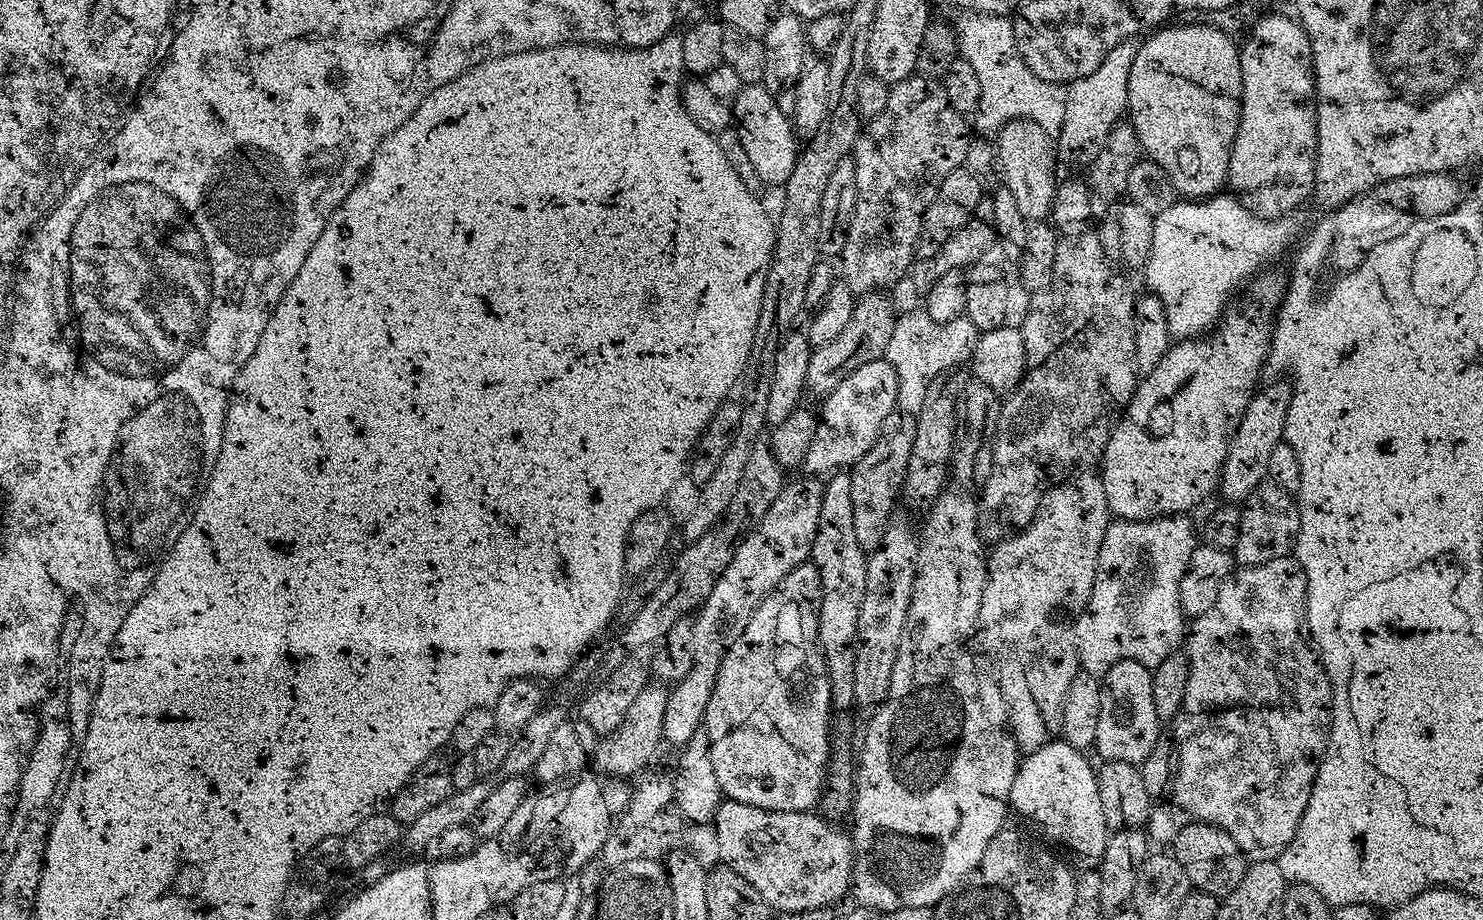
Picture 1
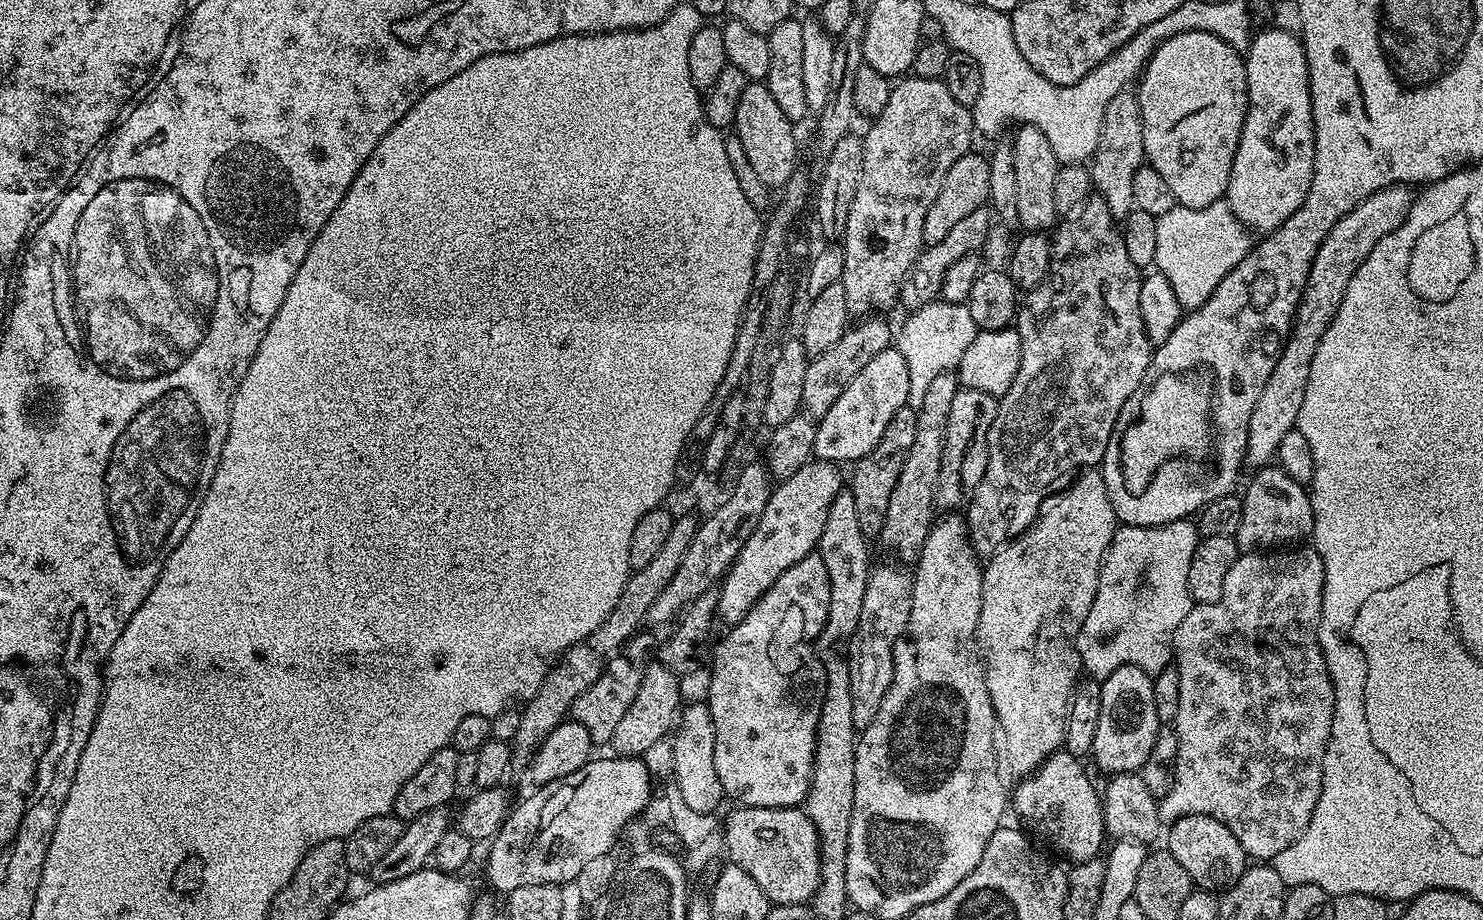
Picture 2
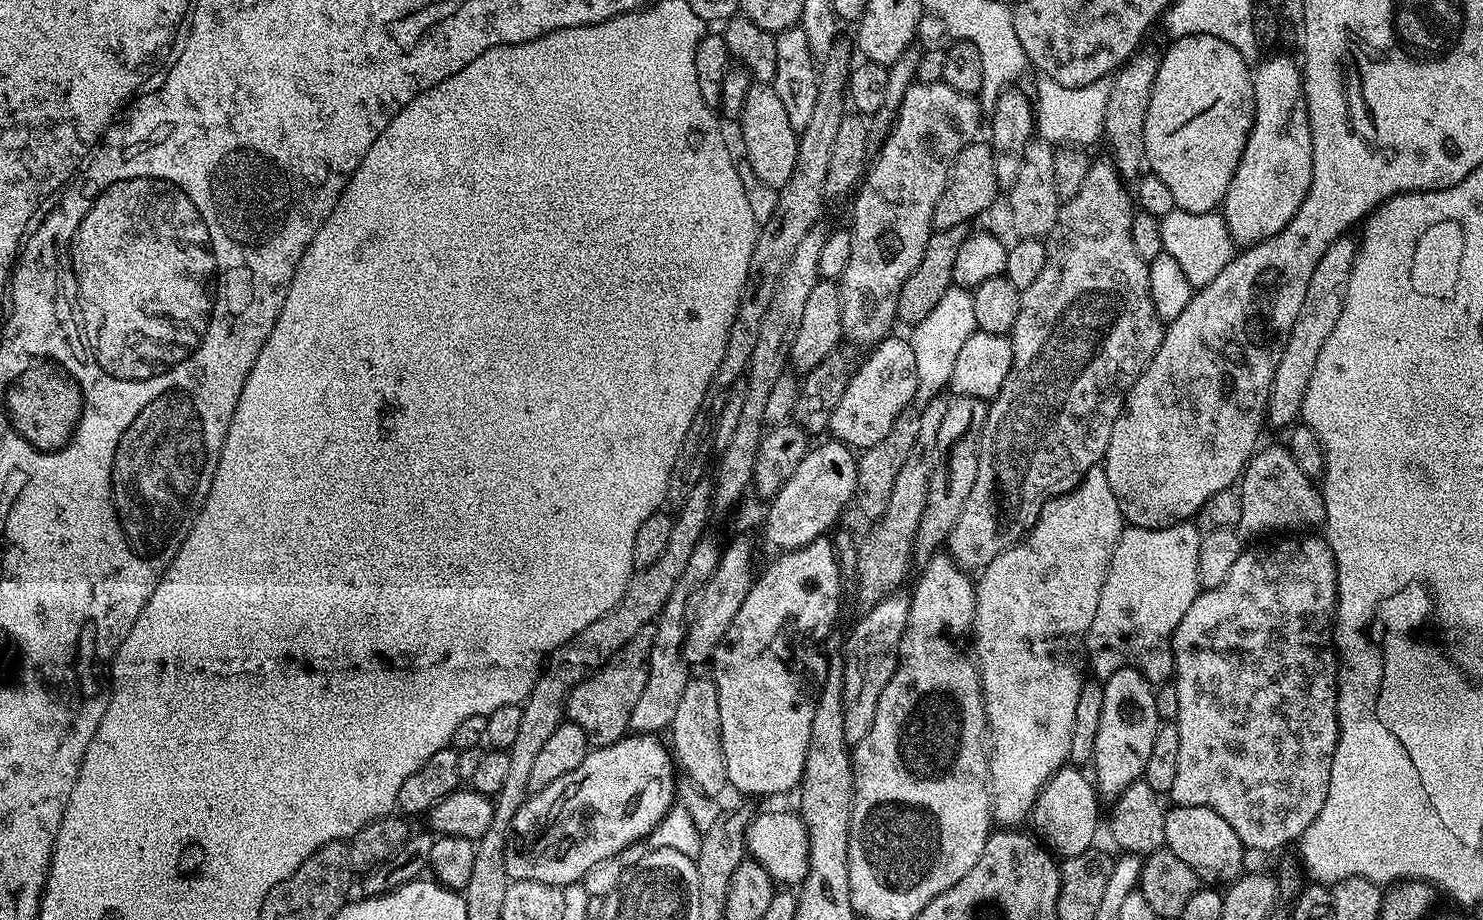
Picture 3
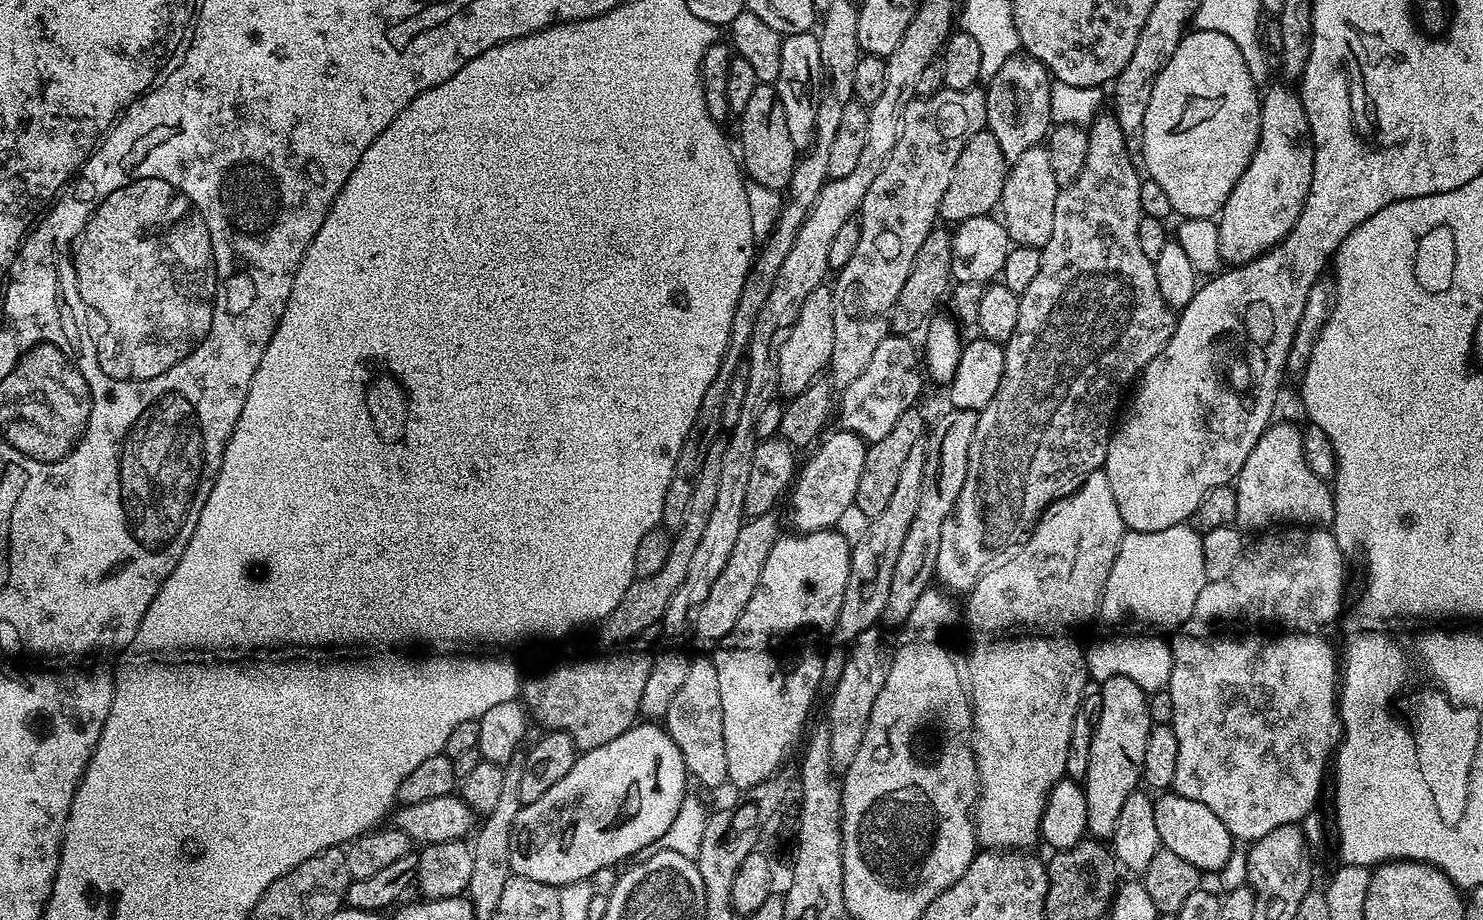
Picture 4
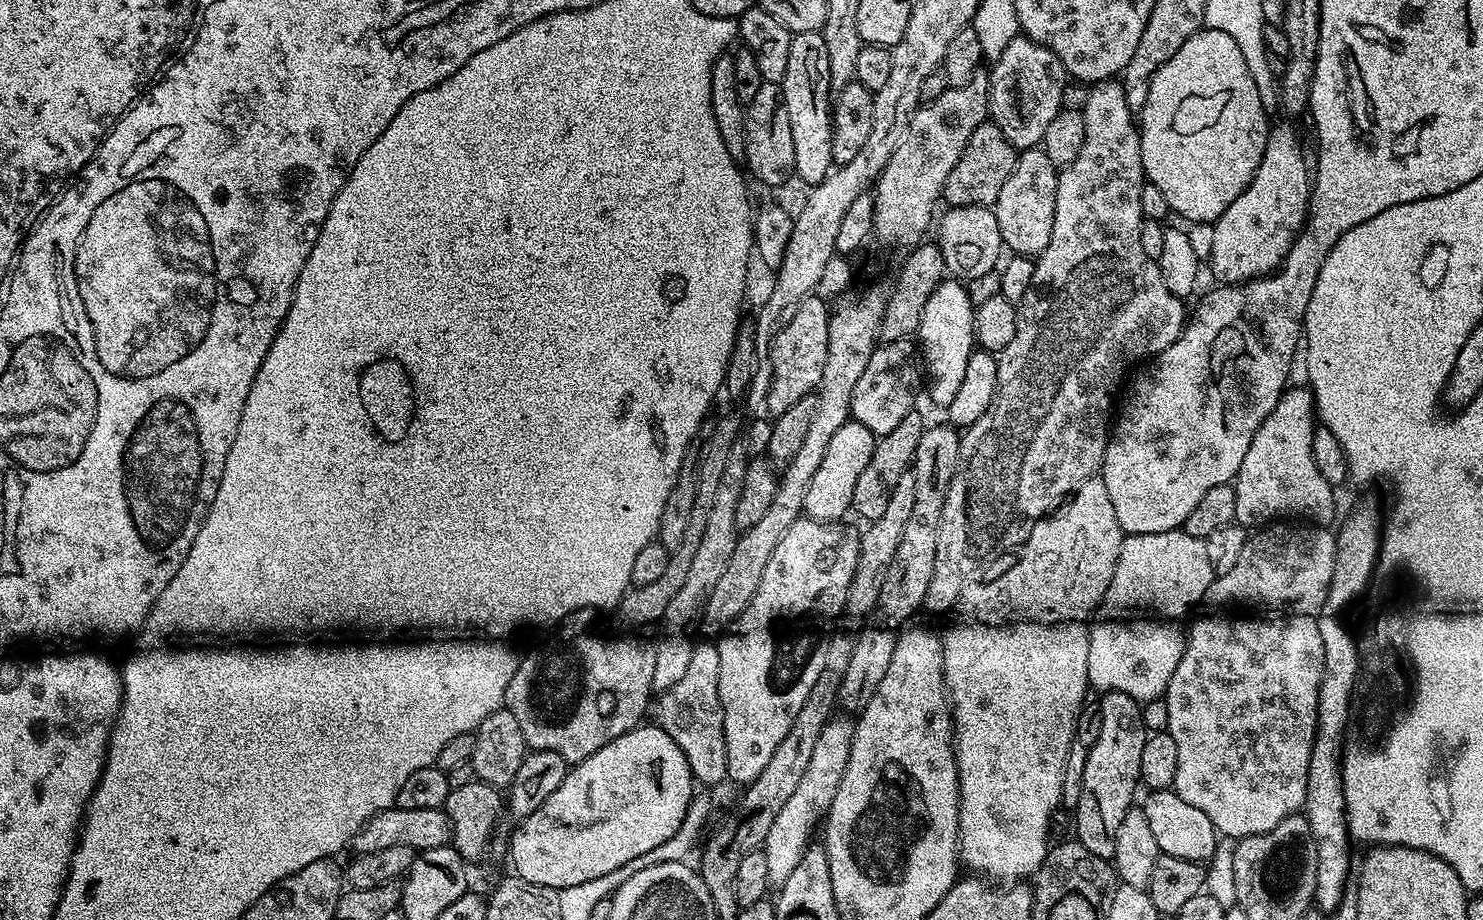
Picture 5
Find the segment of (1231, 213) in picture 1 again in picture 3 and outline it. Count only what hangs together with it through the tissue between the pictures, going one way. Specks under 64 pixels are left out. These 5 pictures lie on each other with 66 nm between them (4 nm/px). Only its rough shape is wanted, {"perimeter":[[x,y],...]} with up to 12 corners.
{"perimeter":[[1177,210],[1160,225],[1166,255],[1193,289],[1232,261],[1219,211]]}

